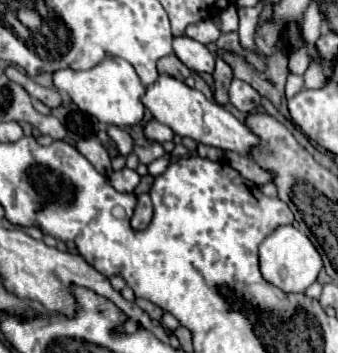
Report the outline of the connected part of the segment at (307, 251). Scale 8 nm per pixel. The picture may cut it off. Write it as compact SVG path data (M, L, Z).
M280 226L274 234L270 234L260 244L260 272L262 278L274 286L278 286L282 292L304 292L310 284L316 282L318 272L322 270L322 258L314 244L294 226Z

